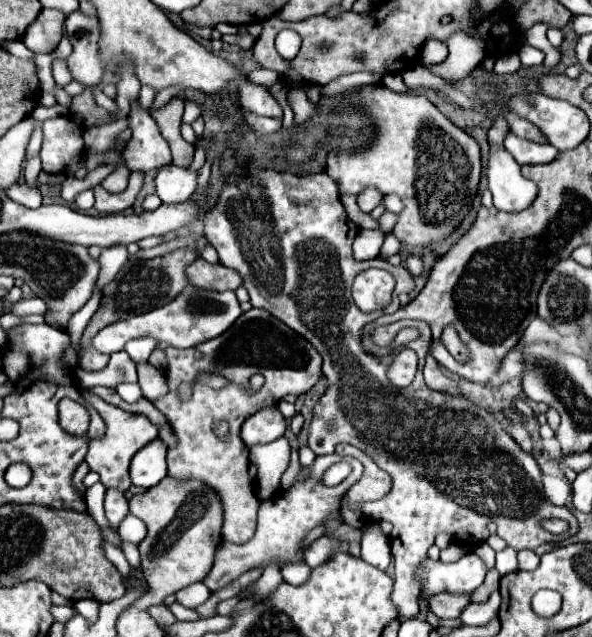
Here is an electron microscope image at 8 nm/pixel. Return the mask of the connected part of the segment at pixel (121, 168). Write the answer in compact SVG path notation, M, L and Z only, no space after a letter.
M119 163L117 169L103 181L103 187L105 187L109 193L121 193L121 191L127 187L129 173L131 173L131 171L125 167L125 163Z

